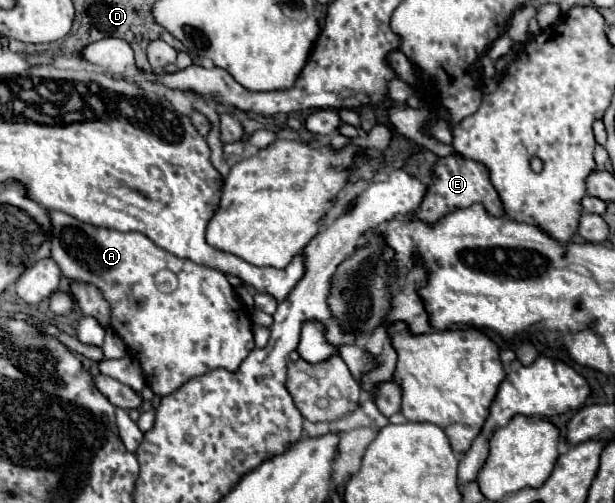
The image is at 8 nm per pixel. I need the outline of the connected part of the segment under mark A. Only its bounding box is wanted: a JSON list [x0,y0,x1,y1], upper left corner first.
[50,211,256,397]

